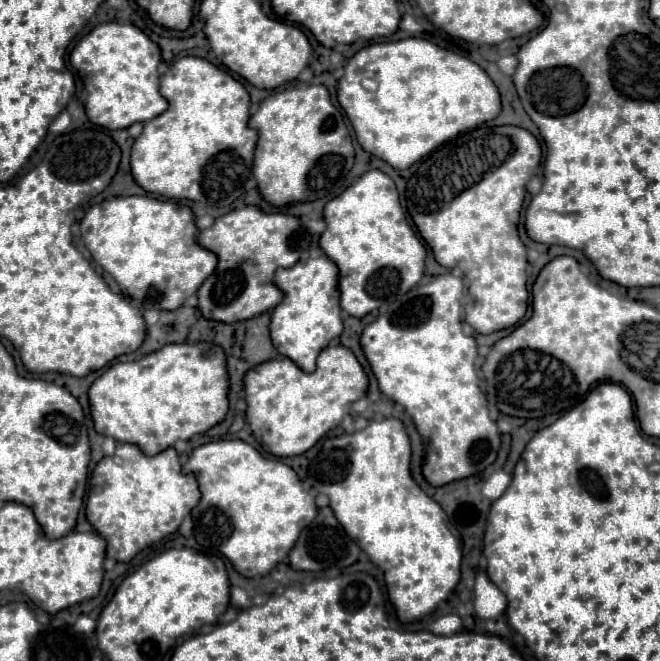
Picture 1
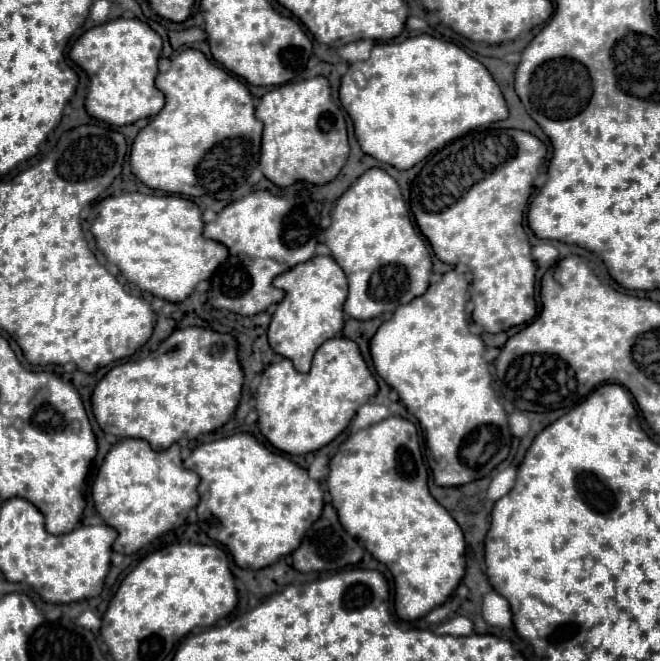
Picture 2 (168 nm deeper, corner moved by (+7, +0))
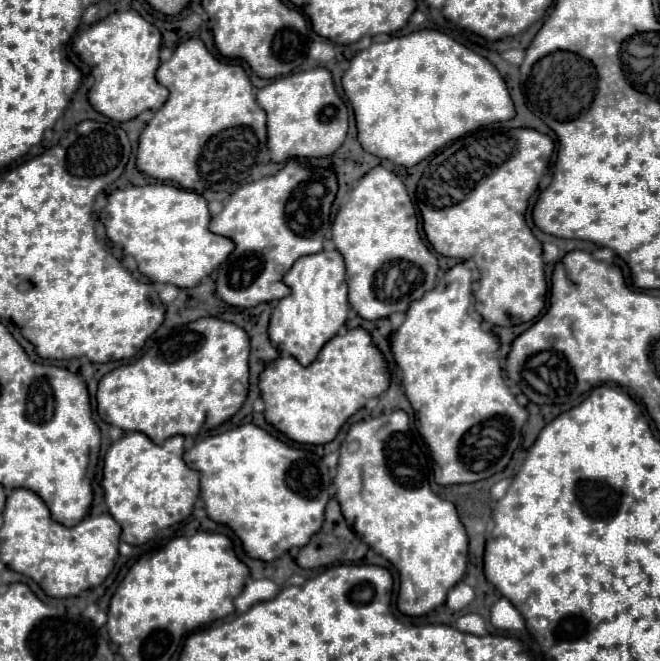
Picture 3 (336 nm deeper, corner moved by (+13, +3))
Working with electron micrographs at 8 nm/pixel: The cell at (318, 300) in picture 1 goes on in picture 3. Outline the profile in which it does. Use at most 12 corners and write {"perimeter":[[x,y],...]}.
{"perimeter":[[303,256],[269,338],[309,366],[347,320],[343,256]]}

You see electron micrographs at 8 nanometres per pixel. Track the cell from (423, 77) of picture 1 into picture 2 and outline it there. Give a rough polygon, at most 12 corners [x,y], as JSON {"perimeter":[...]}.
{"perimeter":[[431,35],[373,43],[339,101],[400,171],[507,117],[489,71]]}

